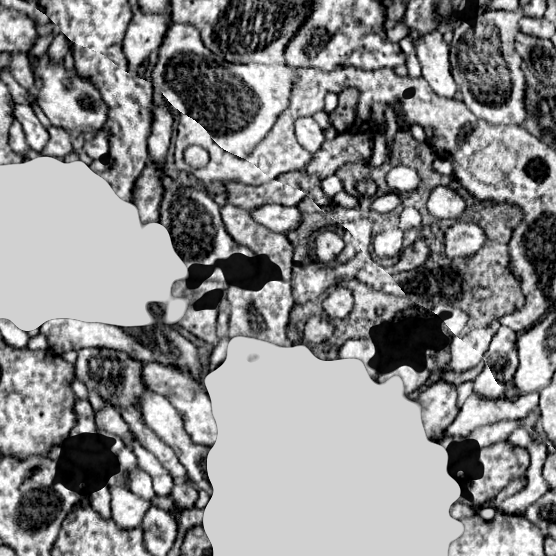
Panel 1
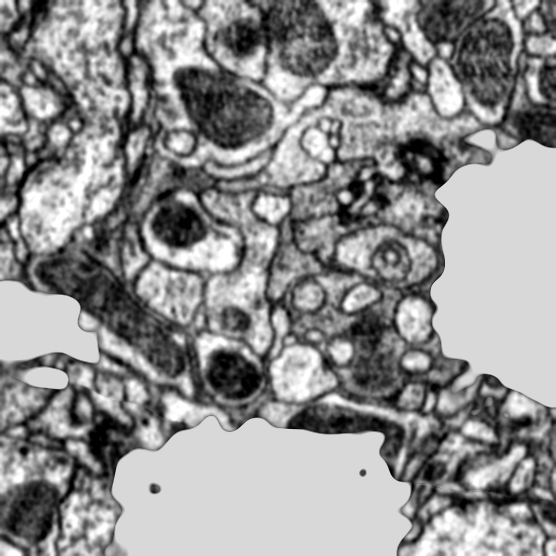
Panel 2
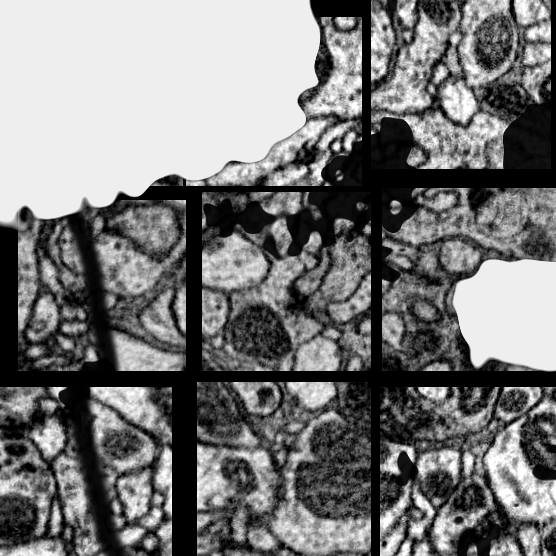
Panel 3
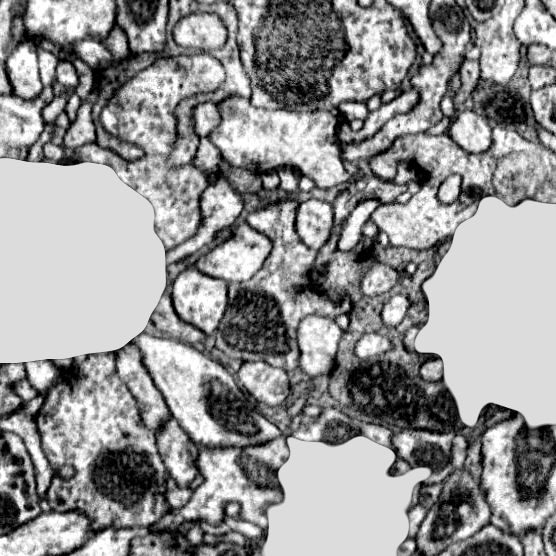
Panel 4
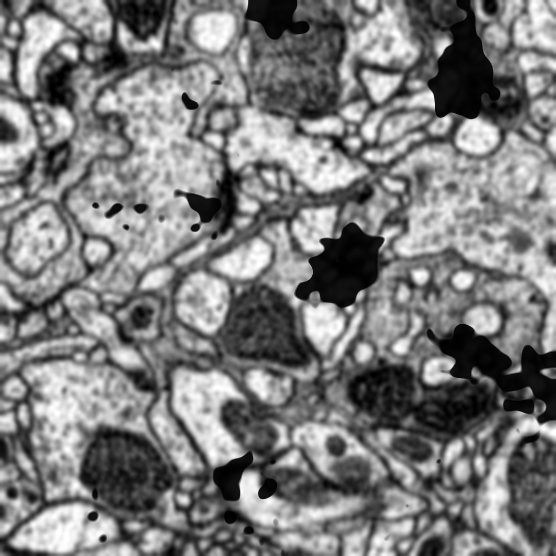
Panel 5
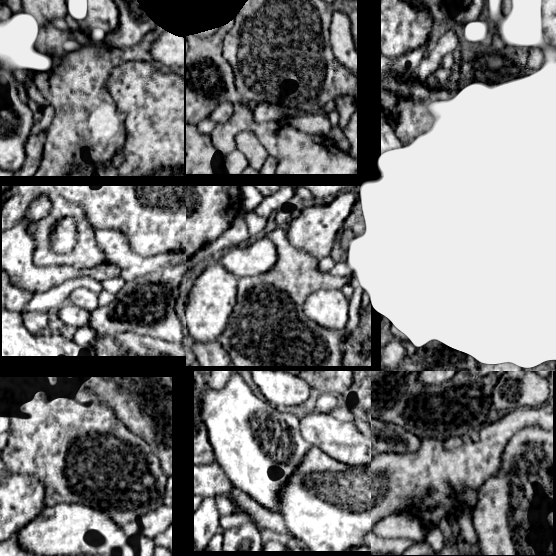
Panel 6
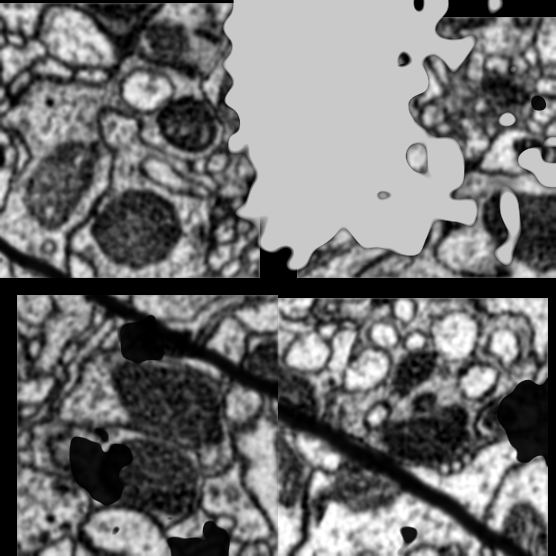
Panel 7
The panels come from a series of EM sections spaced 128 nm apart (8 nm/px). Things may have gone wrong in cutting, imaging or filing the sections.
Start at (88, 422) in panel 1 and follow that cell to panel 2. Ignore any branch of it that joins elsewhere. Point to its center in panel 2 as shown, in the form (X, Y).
(56, 419)

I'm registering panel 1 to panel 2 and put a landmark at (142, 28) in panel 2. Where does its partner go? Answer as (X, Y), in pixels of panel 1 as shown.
(140, 20)

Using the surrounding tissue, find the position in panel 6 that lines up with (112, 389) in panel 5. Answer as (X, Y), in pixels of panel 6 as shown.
(98, 395)

